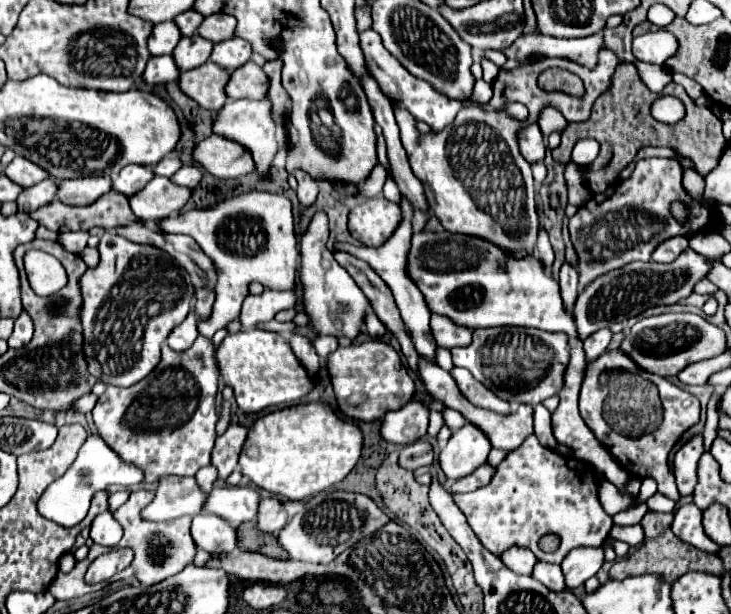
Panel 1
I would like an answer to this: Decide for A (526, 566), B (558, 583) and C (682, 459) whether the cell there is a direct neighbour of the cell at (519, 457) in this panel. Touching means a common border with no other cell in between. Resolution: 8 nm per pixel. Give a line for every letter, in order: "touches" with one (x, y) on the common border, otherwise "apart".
A: touches (522, 547)
B: touches (549, 562)
C: apart

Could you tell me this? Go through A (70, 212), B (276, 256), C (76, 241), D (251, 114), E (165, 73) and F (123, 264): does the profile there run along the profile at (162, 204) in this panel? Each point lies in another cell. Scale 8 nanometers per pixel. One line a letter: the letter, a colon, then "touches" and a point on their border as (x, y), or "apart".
A: touches (132, 210)
B: touches (171, 214)
C: apart
D: apart
E: apart
F: apart

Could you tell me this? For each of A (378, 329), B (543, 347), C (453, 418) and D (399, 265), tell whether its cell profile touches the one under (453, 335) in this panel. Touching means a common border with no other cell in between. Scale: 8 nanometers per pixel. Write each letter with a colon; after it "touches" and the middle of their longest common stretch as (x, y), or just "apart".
A: apart
B: touches (466, 344)
C: apart
D: touches (430, 329)

